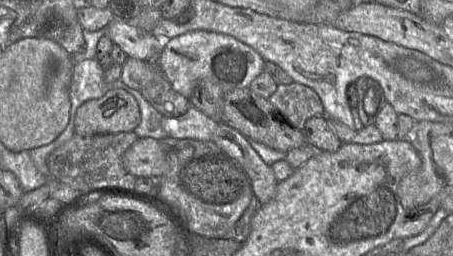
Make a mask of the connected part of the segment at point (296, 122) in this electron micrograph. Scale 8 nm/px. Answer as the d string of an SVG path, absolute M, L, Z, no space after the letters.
M296 82L278 85L269 101L293 128L300 131L304 129L305 122L309 118L325 115L324 107L316 92Z

